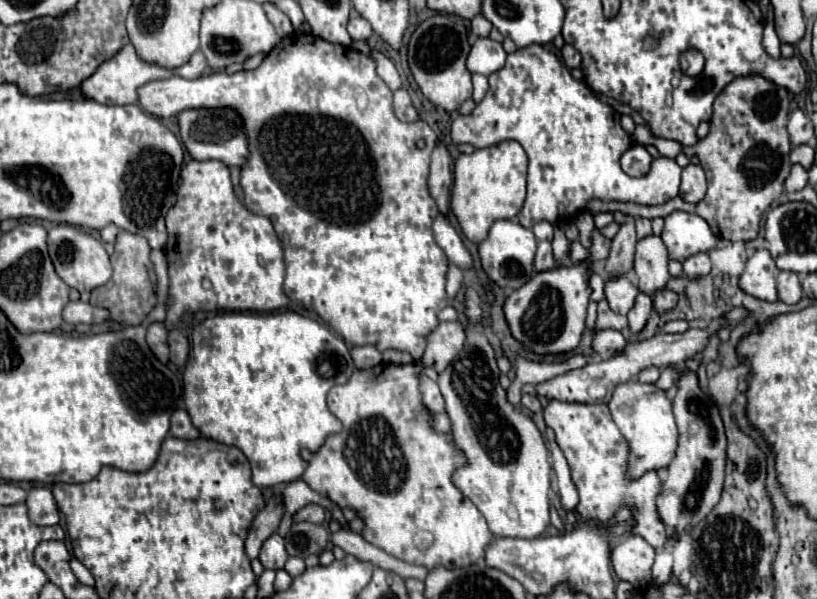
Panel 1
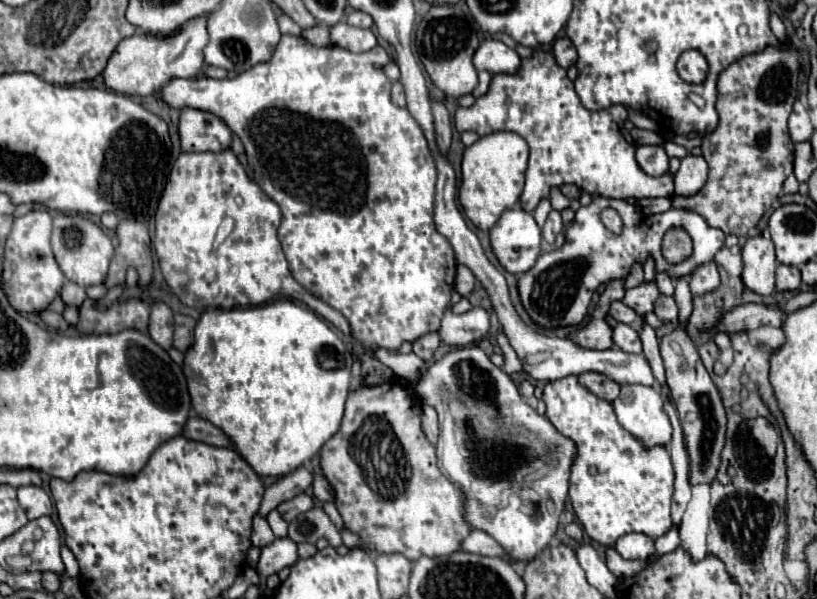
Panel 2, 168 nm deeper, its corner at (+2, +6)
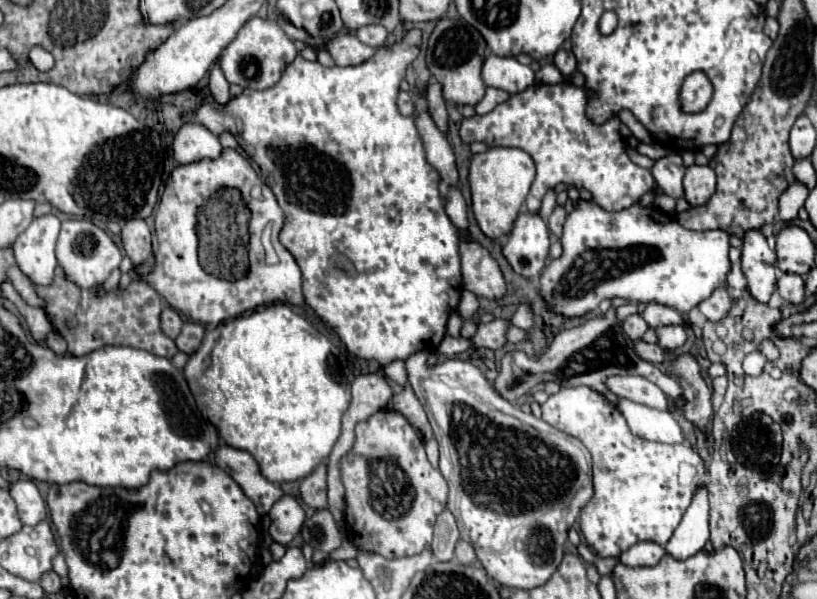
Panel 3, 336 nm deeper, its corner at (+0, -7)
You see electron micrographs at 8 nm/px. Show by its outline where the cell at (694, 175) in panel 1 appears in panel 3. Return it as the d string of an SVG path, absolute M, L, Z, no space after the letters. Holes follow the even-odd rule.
M689 166L685 172L685 200L691 206L701 206L705 204L713 194L715 194L715 172L711 170L711 166Z

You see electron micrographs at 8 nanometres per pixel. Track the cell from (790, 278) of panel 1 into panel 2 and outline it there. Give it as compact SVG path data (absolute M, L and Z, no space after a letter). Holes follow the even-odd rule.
M779 265L777 267L777 291L797 291L801 287L799 267Z

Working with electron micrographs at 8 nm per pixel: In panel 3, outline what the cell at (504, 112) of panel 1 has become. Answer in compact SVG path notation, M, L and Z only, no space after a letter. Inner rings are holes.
M571 82L553 86L535 84L525 92L513 94L485 116L465 118L461 124L461 138L463 142L485 142L487 146L521 148L533 158L537 176L527 194L529 212L539 212L545 192L561 182L589 190L603 210L625 210L645 192L651 192L655 182L649 170L633 164L625 154L619 124L621 120L617 116L605 124L593 124L587 118L585 88L573 86Z

